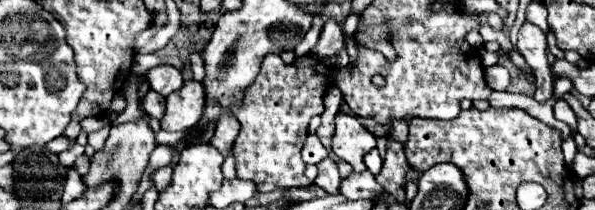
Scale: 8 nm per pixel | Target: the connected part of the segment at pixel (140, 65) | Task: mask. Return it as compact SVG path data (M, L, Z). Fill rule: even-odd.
M136 53L133 60L133 65L131 66L131 71L139 73L141 75L146 75L149 69L165 63L173 65L174 67L177 67L177 69L179 70L181 70L183 66L181 60L178 57L157 56L155 53L151 54Z

